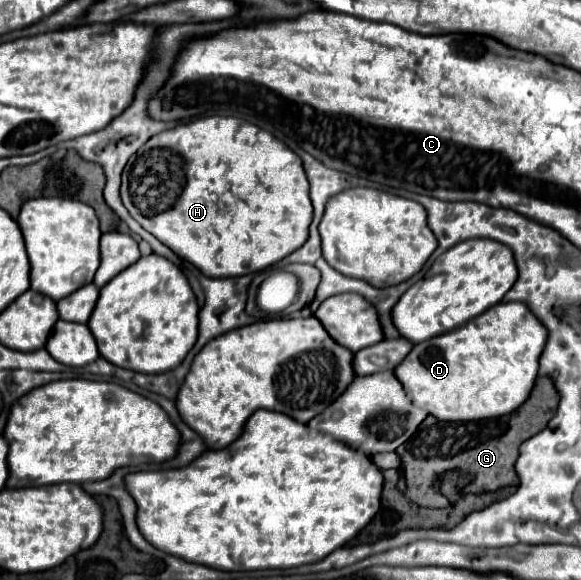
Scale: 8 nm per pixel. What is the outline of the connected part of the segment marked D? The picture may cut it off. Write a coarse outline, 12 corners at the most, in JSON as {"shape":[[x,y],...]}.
{"shape":[[498,303],[396,373],[440,421],[528,399],[548,329]]}

